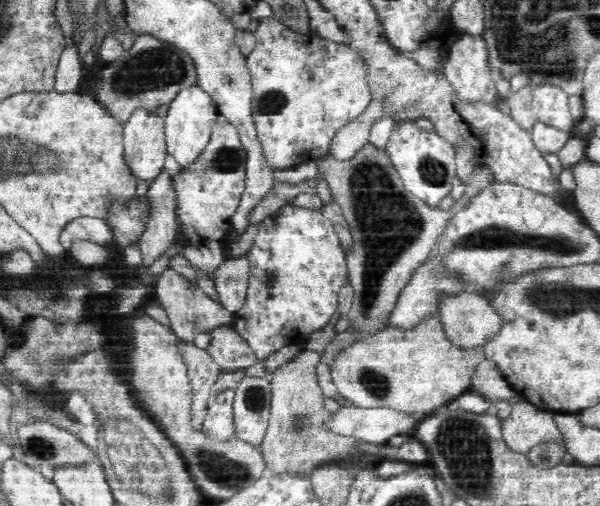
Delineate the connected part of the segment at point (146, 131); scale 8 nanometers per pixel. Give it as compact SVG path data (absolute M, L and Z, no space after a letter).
M146 106L135 108L127 118L123 129L124 154L126 163L142 180L152 181L164 166L167 155L167 142L165 139L165 118L150 111Z

